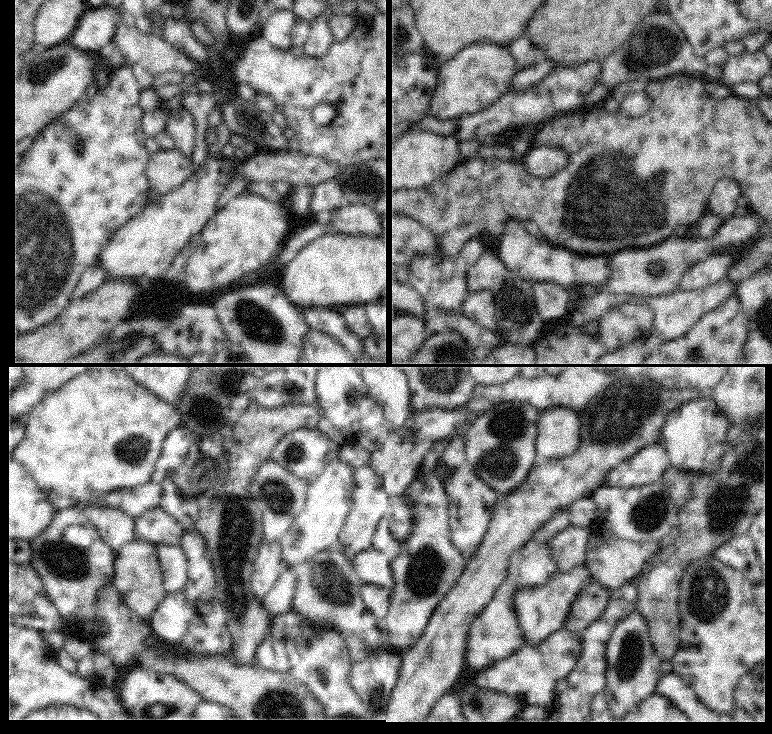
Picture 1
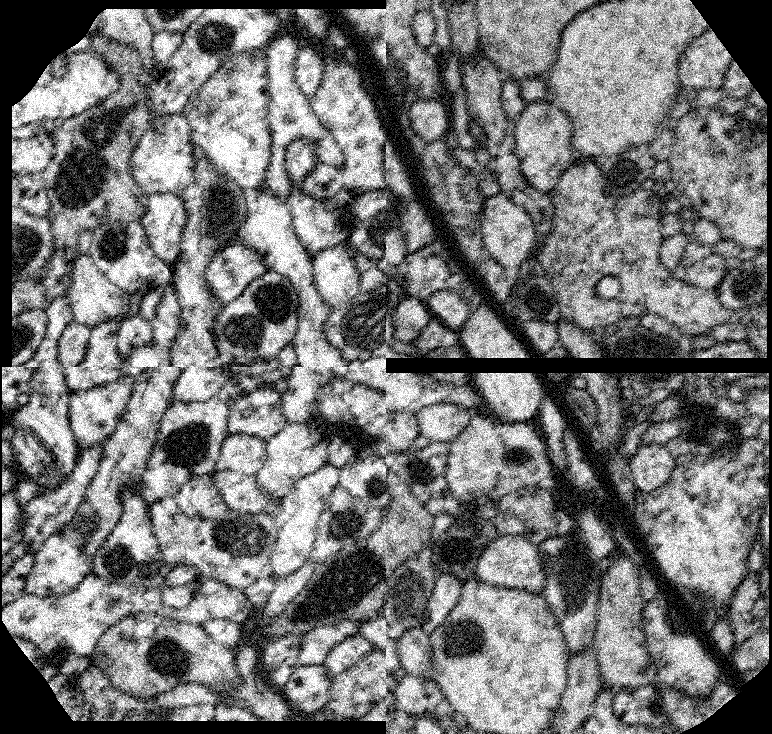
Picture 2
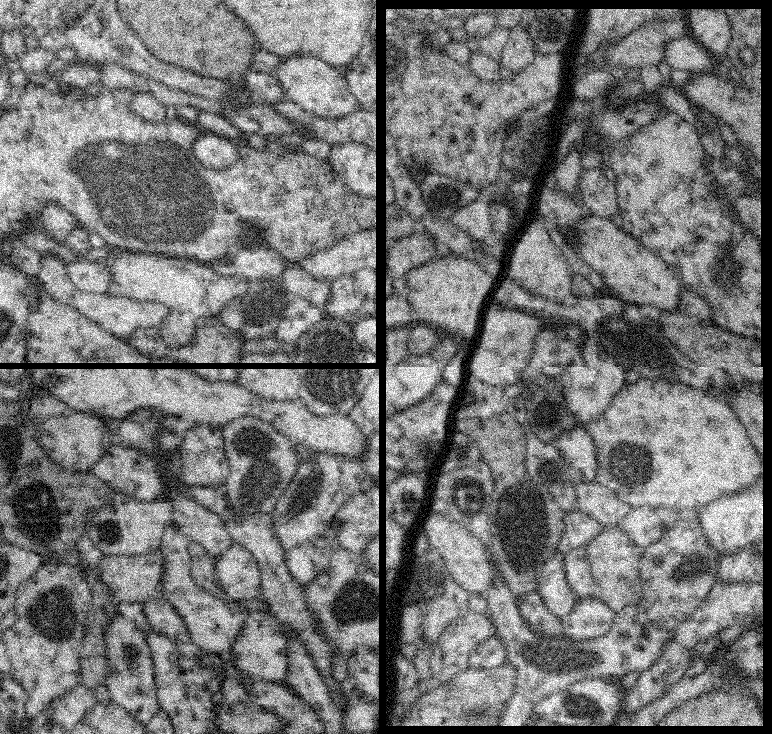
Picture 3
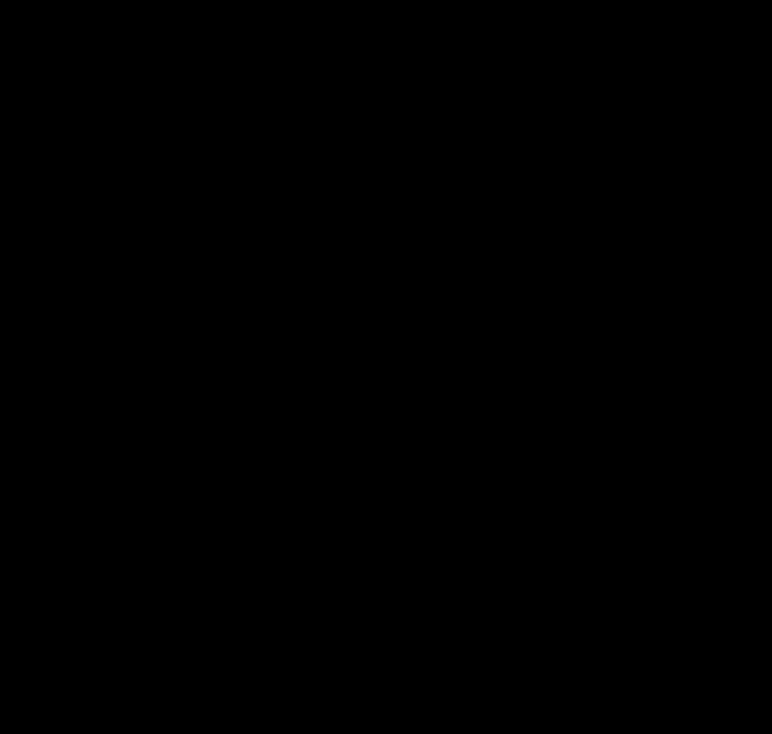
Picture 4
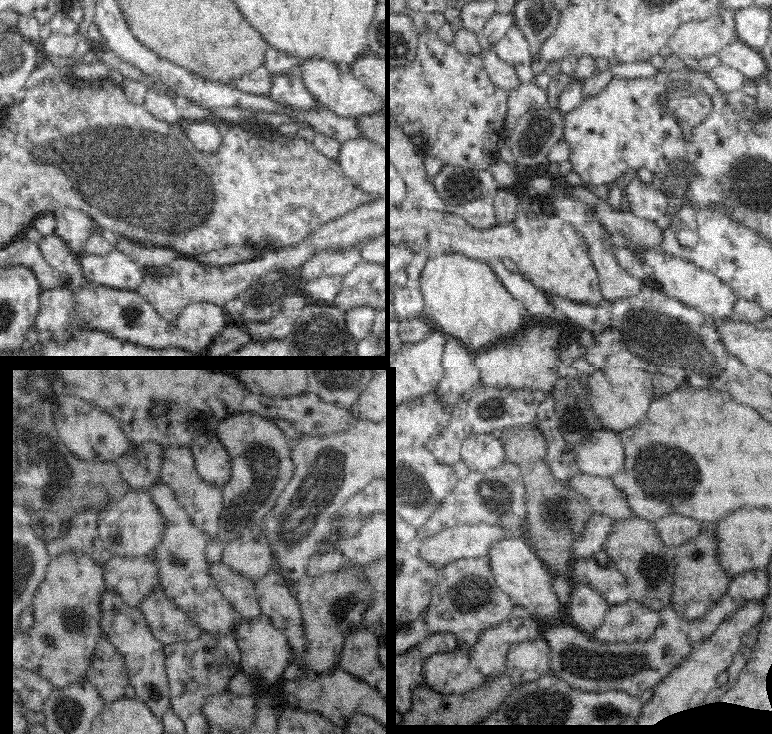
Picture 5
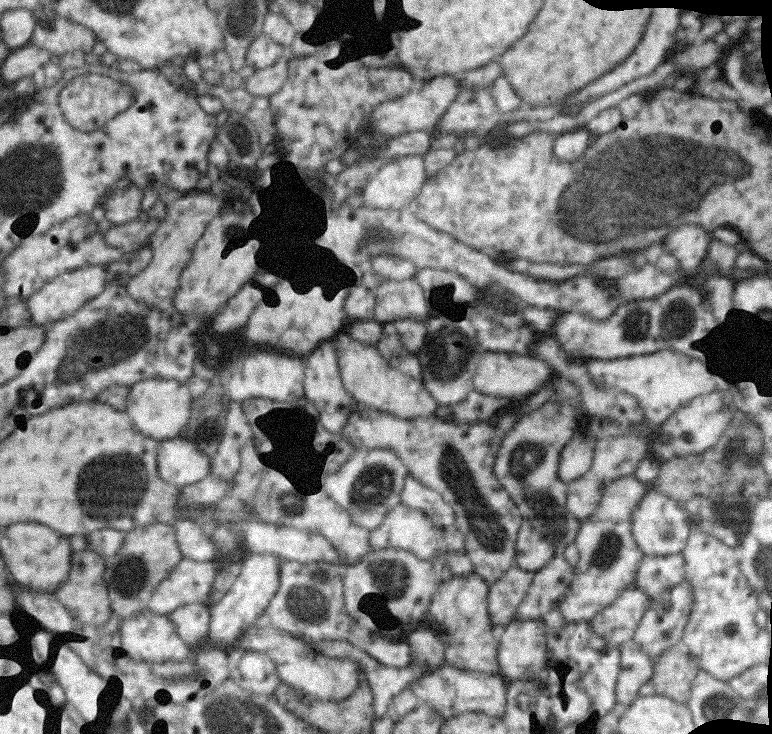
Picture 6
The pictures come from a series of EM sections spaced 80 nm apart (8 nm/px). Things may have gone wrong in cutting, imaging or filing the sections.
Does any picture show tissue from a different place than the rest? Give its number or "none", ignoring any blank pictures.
none

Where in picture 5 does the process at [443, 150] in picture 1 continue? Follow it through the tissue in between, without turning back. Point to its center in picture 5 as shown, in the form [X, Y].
[365, 165]

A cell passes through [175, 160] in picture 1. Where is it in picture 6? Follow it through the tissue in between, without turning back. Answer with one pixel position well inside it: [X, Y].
[125, 206]

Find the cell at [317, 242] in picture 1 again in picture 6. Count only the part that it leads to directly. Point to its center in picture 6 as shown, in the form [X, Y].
[299, 314]

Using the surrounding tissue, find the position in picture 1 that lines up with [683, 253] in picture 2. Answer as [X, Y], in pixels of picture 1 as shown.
[305, 37]

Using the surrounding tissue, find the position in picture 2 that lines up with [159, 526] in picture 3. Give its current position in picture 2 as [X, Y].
[145, 279]

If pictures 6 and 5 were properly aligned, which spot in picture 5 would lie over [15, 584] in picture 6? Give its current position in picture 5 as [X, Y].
[765, 575]

